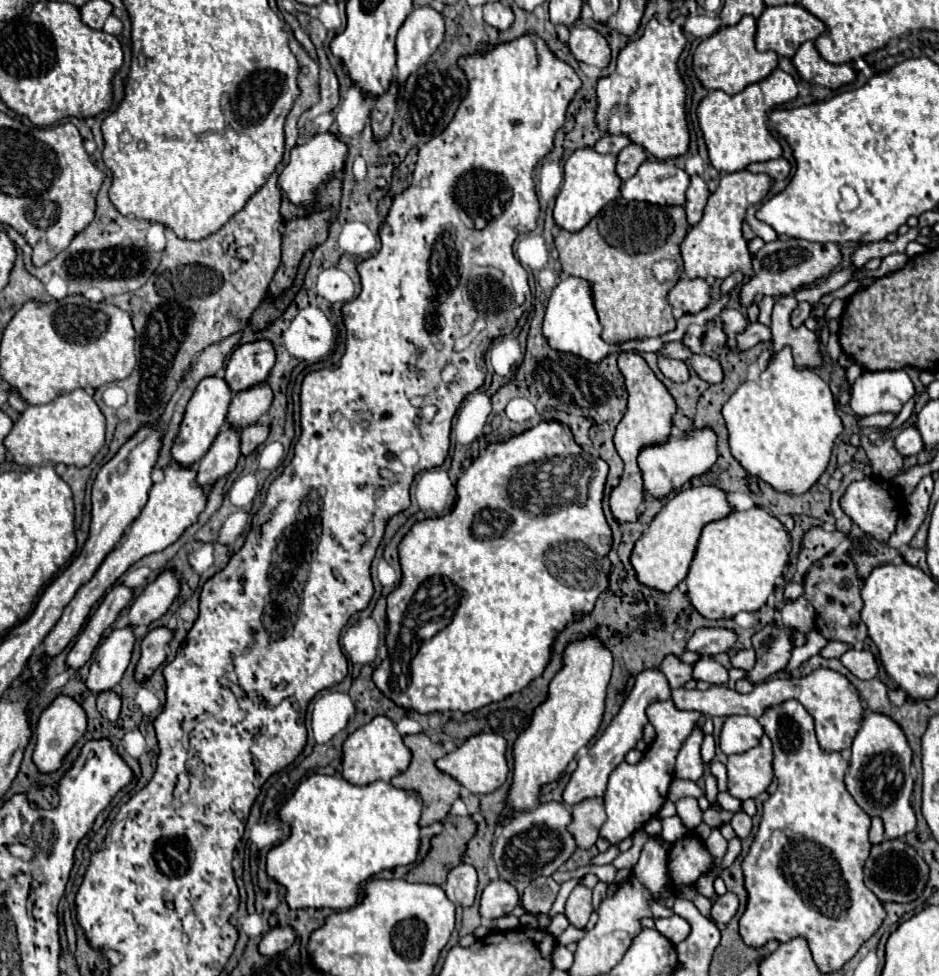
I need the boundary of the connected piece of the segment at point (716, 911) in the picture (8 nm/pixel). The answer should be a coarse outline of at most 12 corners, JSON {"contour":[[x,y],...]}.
{"contour":[[727,892],[711,906],[711,920],[727,924],[739,908],[737,896]]}

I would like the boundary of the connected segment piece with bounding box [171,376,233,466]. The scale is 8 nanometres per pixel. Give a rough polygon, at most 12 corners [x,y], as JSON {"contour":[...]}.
{"contour":[[207,376],[187,404],[175,462],[193,466],[225,422],[233,392]]}

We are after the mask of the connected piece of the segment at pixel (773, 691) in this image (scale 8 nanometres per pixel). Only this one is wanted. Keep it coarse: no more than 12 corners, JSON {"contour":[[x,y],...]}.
{"contour":[[839,672],[769,678],[749,694],[727,686],[673,690],[681,710],[761,714],[799,700],[823,752],[845,754],[863,700]]}

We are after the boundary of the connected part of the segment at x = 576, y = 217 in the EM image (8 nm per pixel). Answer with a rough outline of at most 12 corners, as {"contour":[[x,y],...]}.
{"contour":[[575,150],[553,208],[579,232],[617,196],[615,156]]}

